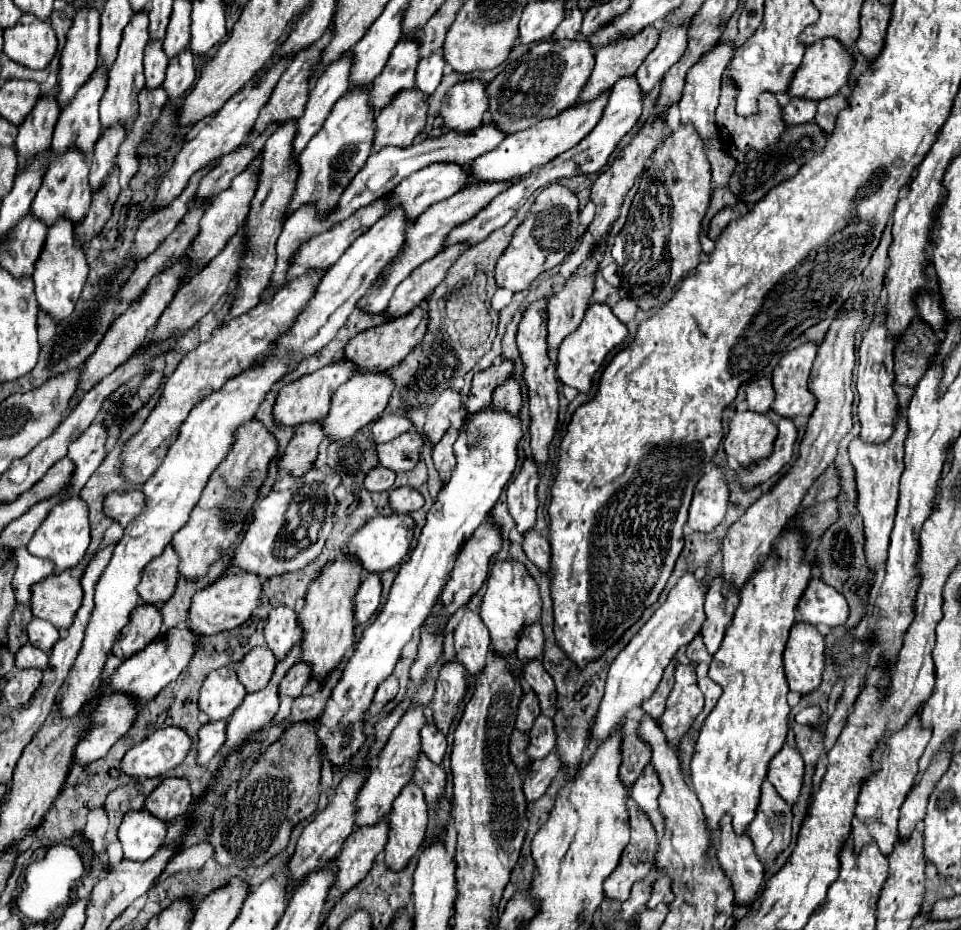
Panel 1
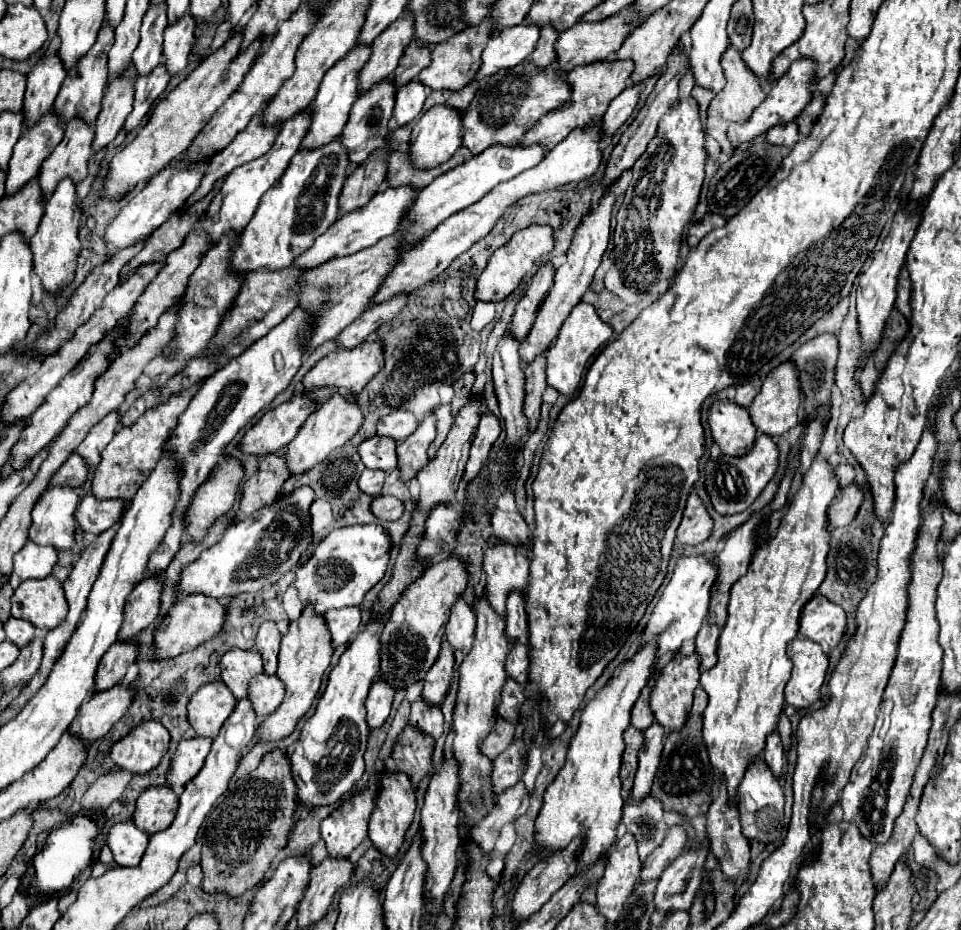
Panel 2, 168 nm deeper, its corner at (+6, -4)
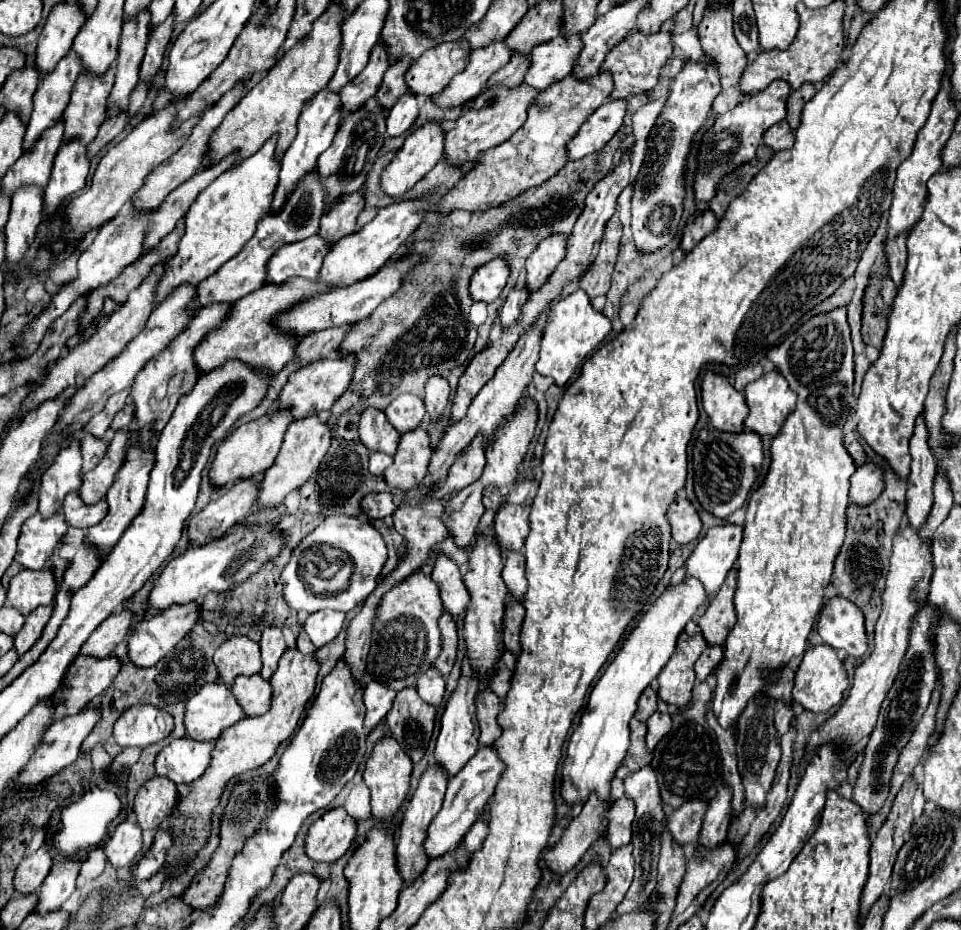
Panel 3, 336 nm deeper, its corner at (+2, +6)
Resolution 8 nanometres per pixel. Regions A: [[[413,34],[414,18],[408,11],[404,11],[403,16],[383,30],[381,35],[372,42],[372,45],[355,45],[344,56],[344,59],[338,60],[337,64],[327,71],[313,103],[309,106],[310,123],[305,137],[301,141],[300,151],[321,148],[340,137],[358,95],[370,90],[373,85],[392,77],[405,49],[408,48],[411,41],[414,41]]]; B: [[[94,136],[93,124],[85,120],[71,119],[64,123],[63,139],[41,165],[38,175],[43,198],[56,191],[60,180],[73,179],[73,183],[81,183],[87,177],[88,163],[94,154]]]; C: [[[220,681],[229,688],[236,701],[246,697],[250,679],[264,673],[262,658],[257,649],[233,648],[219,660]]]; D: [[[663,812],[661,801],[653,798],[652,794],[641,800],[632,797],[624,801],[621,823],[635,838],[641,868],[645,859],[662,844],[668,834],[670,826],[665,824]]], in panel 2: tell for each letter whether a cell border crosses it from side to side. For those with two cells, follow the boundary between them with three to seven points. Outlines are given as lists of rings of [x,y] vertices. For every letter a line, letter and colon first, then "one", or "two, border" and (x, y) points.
A: two, border (372, 45), (368, 59), (356, 76), (359, 93)
B: one
C: one
D: one

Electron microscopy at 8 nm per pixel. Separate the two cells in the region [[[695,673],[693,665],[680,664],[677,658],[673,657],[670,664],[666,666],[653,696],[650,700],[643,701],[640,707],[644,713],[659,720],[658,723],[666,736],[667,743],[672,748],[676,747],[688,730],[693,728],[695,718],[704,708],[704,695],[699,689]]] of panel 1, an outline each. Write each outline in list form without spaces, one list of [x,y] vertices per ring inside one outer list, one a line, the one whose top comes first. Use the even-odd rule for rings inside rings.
[[[673,657],[668,666],[664,670],[662,680],[659,681],[659,684],[650,700],[643,701],[642,706],[640,707],[644,713],[647,713],[650,717],[653,717],[655,720],[661,719],[663,712],[666,708],[666,702],[668,700],[669,694],[674,686],[674,673],[676,670],[678,660]]]
[[[677,663],[674,686],[666,702],[666,708],[658,722],[667,743],[674,748],[692,729],[695,718],[704,708],[704,695],[699,689],[693,665]]]

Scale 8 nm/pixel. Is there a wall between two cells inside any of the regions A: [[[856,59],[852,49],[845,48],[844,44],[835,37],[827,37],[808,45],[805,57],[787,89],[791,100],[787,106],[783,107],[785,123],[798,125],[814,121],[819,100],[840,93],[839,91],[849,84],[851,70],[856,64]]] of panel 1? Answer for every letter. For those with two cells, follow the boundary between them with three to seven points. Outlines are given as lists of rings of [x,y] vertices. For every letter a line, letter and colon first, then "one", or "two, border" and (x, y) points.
A: two, border (791, 97), (793, 95), (802, 96), (815, 99), (818, 102)

